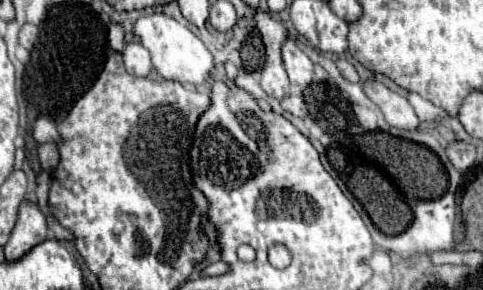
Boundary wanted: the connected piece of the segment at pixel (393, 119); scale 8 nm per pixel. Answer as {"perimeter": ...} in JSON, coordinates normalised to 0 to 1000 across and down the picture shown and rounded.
{"perimeter":[[[762,276],[754,290],[754,317],[791,379],[791,393],[807,434],[849,448],[849,455],[857,455],[870,434],[870,414],[865,414],[857,372],[849,366],[849,352],[836,331],[799,303],[791,283]]]}

